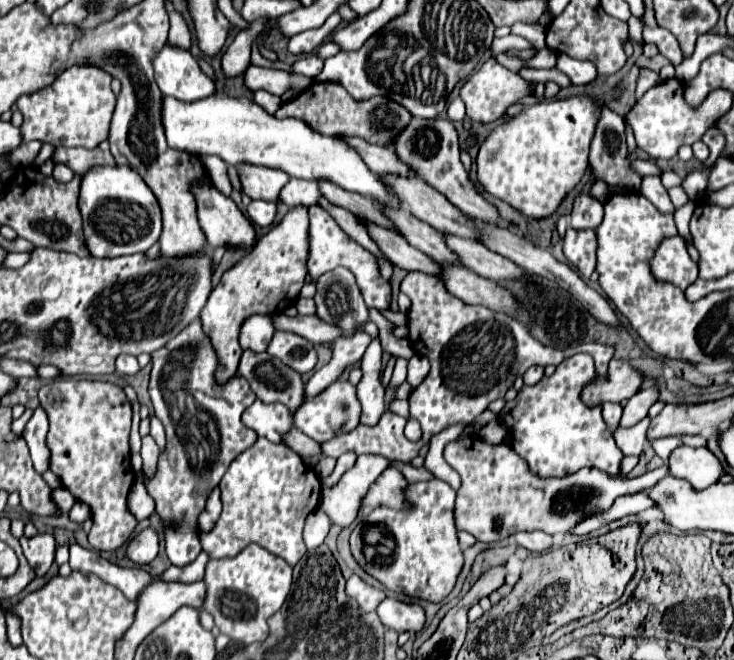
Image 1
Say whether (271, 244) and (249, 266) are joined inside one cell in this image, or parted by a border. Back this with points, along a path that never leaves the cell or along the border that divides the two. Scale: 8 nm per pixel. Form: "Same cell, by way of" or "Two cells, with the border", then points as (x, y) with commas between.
Same cell, by way of (264, 253)

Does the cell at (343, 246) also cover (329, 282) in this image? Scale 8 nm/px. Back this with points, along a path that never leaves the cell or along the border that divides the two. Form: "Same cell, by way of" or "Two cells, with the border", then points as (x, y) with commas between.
Two cells, with the border (315, 280), (318, 280), (324, 273), (333, 271), (338, 267), (349, 269), (354, 274), (362, 297), (369, 308)

